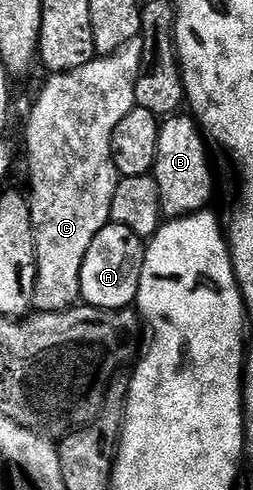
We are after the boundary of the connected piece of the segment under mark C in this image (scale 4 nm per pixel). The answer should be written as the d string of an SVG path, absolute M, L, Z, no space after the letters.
M135 39L122 49L118 49L116 55L91 59L89 63L82 65L82 69L53 74L49 78L52 80L41 89L40 96L37 97L36 104L32 107L32 116L28 119L28 128L24 131L24 139L28 142L28 179L32 182L30 202L32 204L32 222L36 229L36 288L32 298L32 305L36 311L66 311L69 307L77 306L80 299L82 261L86 261L86 249L90 249L90 241L94 241L94 237L98 237L100 230L112 218L110 205L114 201L114 189L118 182L118 172L112 160L112 134L118 121L122 121L122 117L126 117L126 113L130 113L132 108L136 106L135 83L139 77L142 57L143 45L140 39Z

